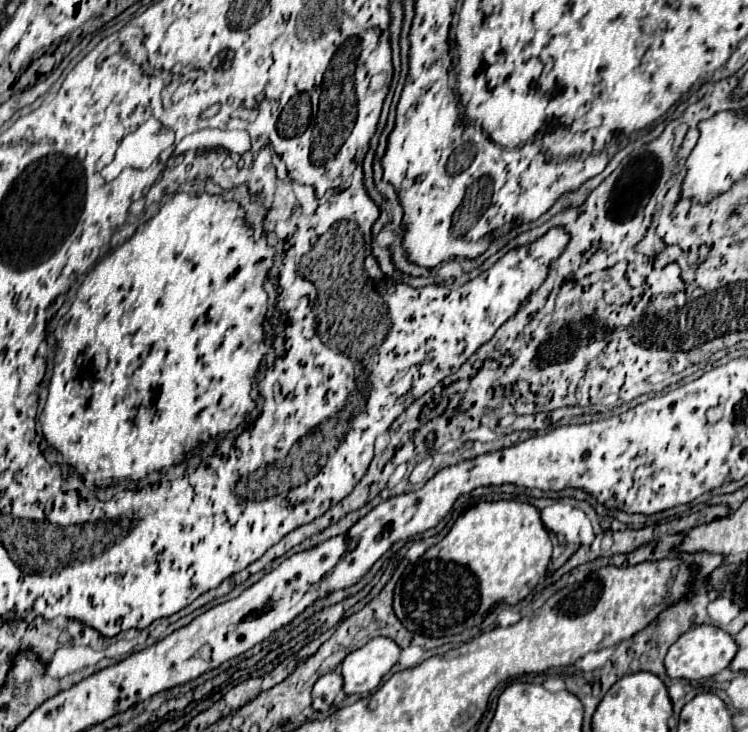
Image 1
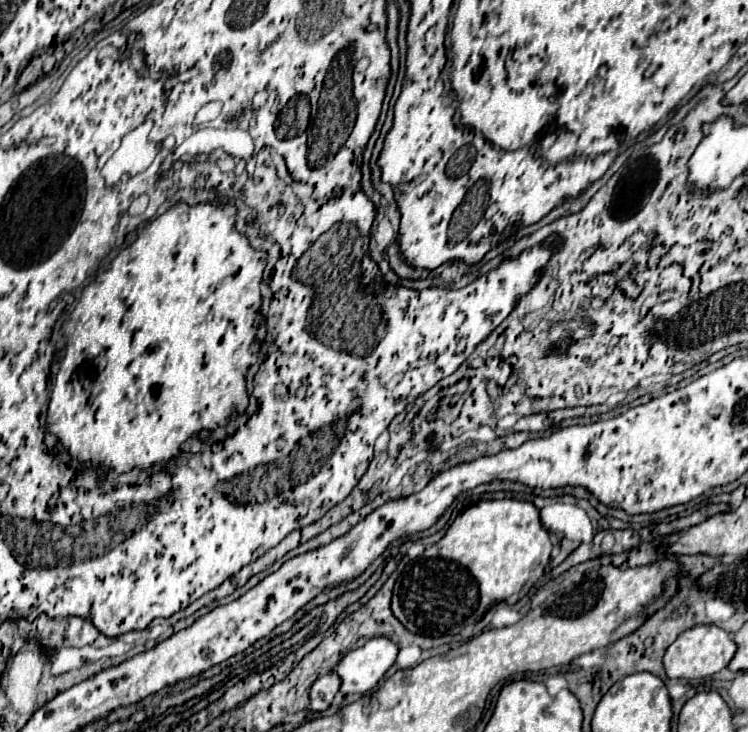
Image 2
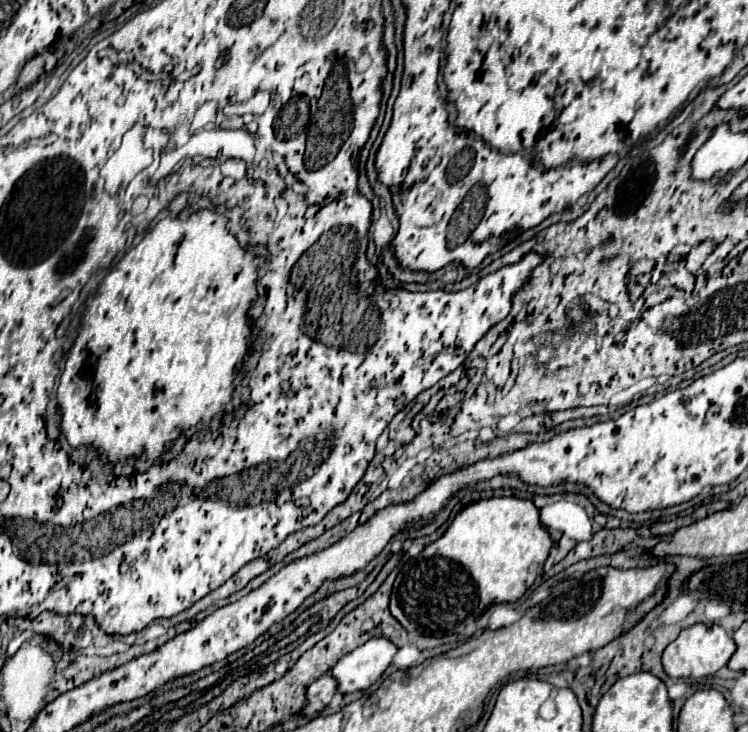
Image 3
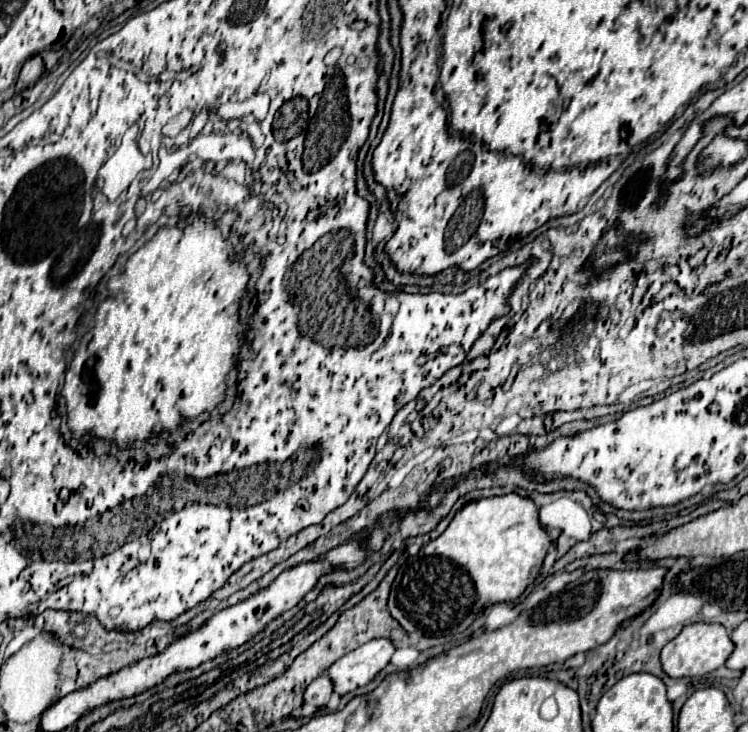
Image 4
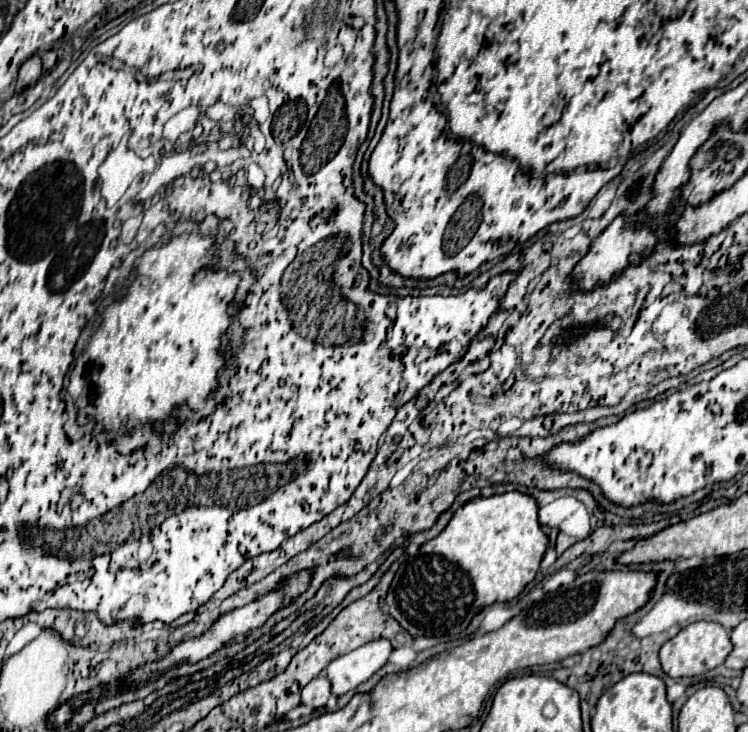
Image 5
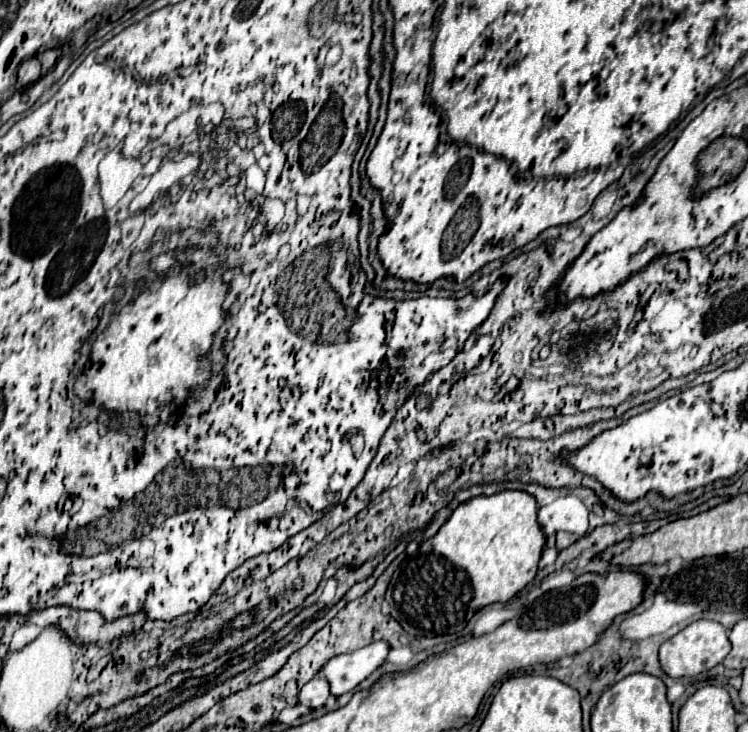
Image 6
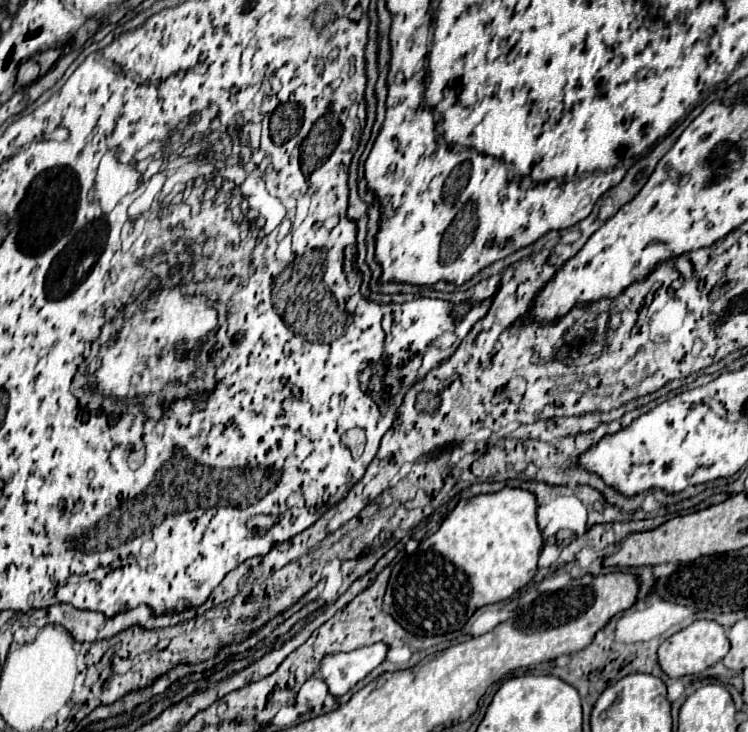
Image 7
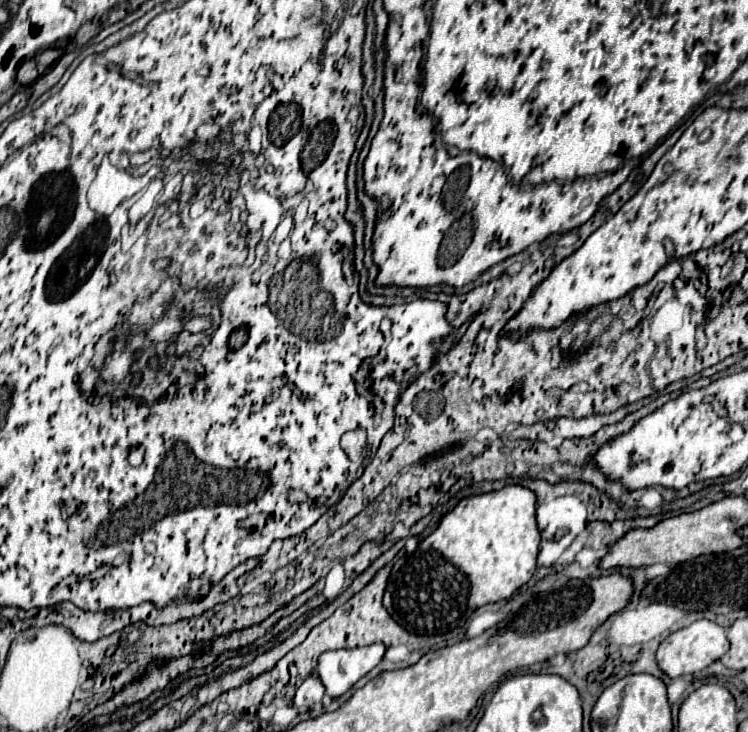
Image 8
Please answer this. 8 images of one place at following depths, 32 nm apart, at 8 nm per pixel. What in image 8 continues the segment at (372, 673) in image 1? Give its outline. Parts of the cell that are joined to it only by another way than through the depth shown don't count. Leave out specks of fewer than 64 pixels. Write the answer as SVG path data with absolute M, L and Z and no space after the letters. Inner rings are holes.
M384 644L330 650L318 658L314 672L322 680L326 694L340 698L382 660L384 652Z

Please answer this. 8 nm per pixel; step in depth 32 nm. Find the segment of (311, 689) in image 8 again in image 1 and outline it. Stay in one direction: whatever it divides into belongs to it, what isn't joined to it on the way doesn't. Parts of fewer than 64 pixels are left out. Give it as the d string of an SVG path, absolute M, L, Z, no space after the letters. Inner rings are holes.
M330 672L322 678L318 678L314 688L312 688L314 708L320 710L320 712L326 712L332 706L334 698L340 690L342 690L342 676L338 672Z

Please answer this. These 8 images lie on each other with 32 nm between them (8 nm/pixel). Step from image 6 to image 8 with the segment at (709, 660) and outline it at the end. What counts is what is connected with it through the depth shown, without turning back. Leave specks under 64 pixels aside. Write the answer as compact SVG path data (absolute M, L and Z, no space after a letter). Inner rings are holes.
M696 620L690 626L672 632L668 638L660 642L656 652L656 662L664 674L668 674L670 678L678 678L682 674L694 674L704 670L708 664L718 660L726 650L728 650L726 628L710 620Z

